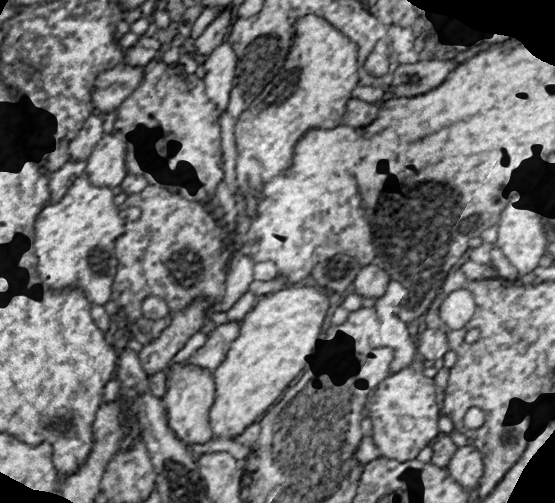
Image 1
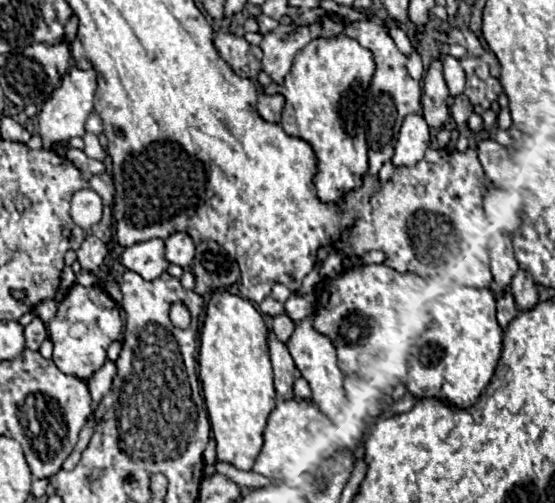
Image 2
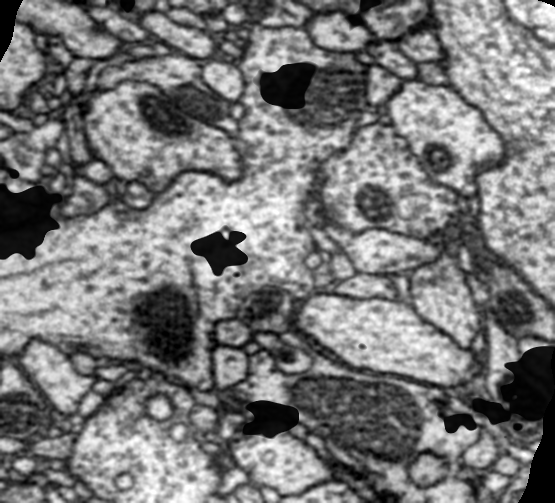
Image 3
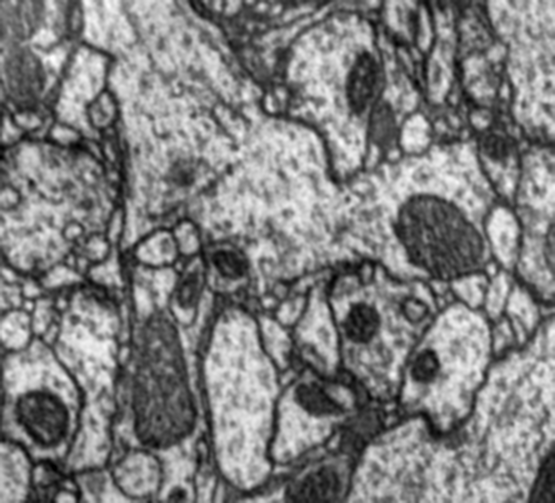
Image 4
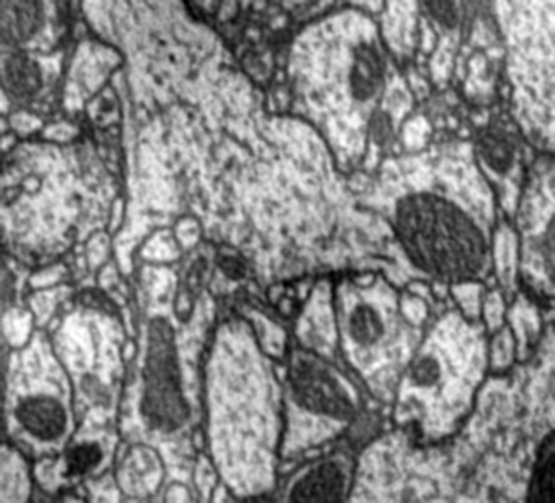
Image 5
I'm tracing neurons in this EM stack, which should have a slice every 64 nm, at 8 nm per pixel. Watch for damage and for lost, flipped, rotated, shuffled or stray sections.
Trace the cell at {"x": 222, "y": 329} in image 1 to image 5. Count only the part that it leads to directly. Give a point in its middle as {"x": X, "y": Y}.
{"x": 272, "y": 336}

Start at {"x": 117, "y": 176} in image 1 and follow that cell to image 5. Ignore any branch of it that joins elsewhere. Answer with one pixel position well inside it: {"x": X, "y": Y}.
{"x": 469, "y": 296}

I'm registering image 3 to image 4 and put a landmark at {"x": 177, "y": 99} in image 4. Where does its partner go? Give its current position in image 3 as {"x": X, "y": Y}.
{"x": 98, "y": 285}

